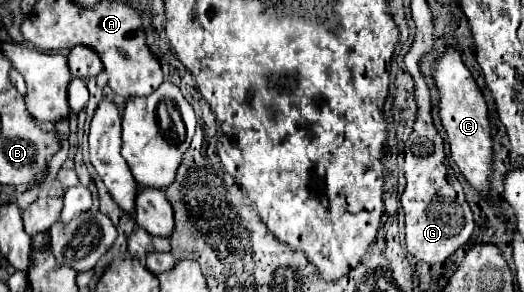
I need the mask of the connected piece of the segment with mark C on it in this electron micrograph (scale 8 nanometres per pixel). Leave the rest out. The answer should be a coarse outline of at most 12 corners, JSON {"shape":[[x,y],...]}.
{"shape":[[447,46],[433,62],[439,118],[467,182],[489,192],[485,98]]}

